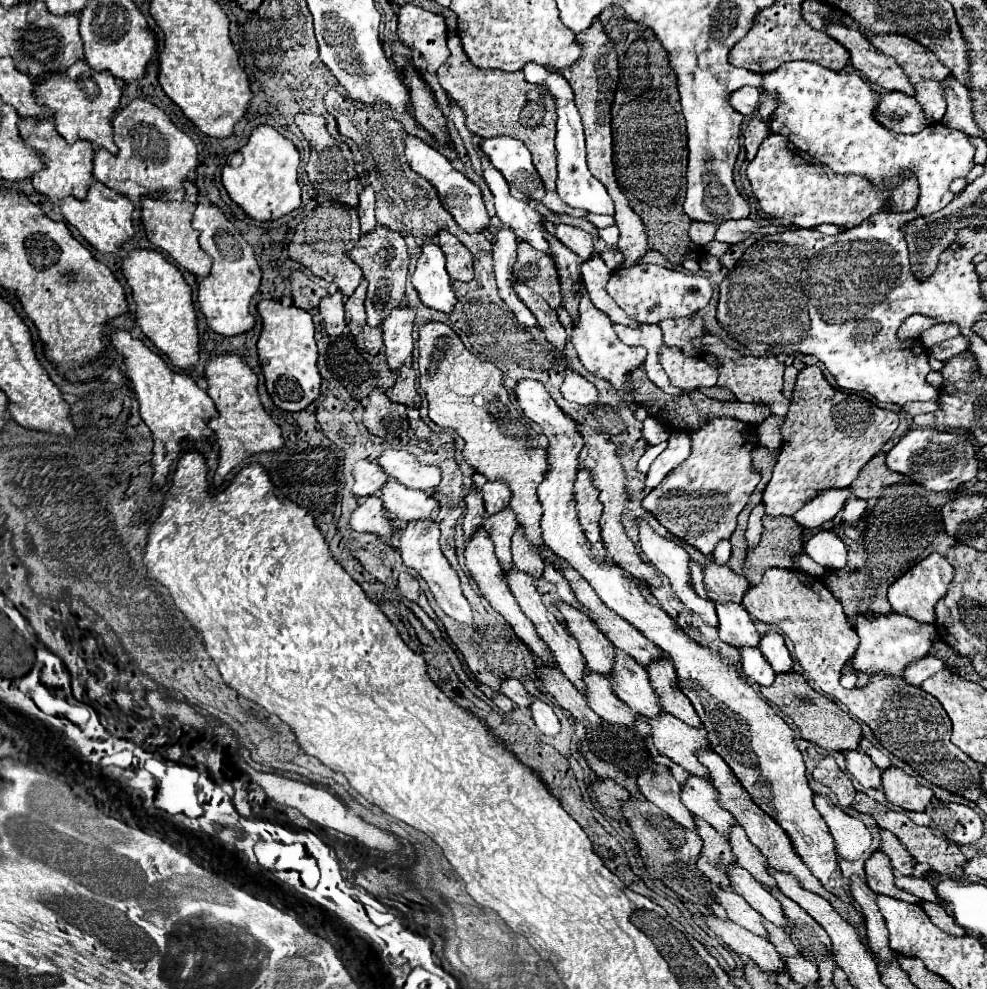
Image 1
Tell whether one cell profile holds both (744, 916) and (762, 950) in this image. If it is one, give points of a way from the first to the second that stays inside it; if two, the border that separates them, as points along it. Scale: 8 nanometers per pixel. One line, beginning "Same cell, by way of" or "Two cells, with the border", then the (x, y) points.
Two cells, with the border (729, 919), (739, 924), (739, 926), (746, 928), (747, 930), (749, 930), (749, 932), (756, 934), (757, 936), (762, 936), (763, 938), (768, 937)

